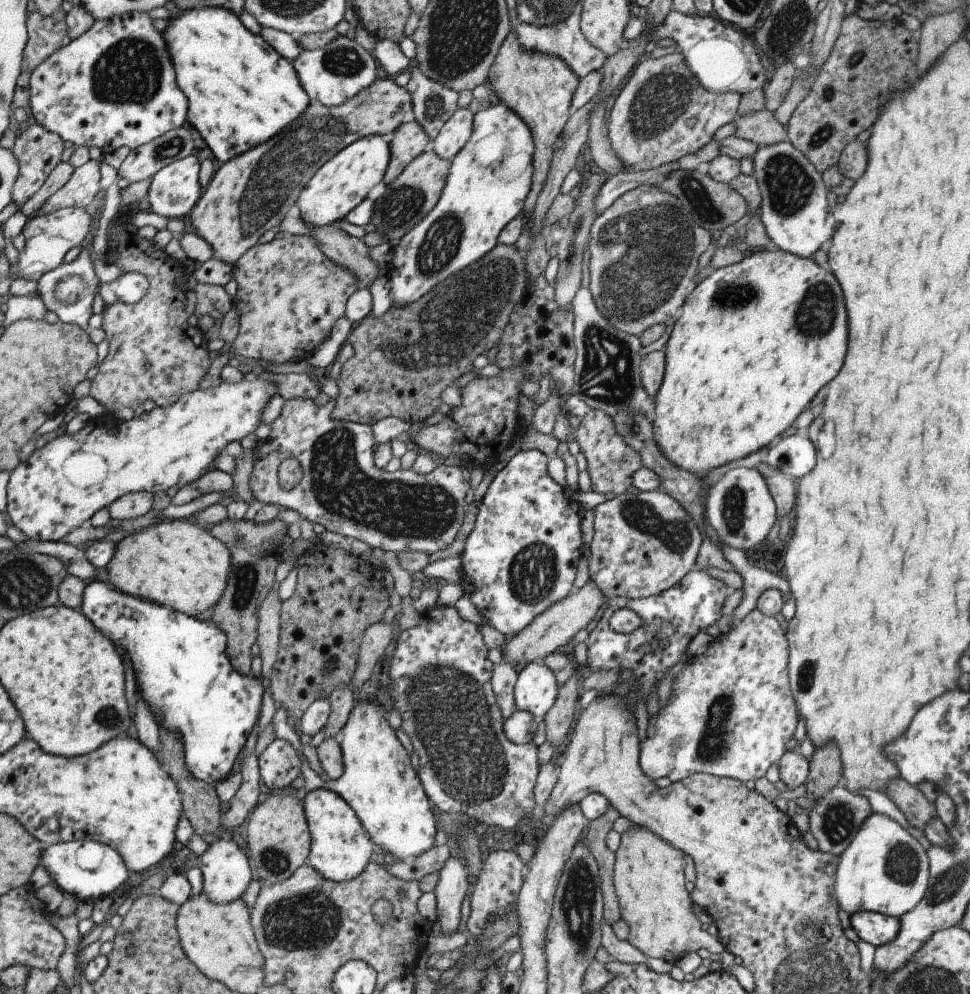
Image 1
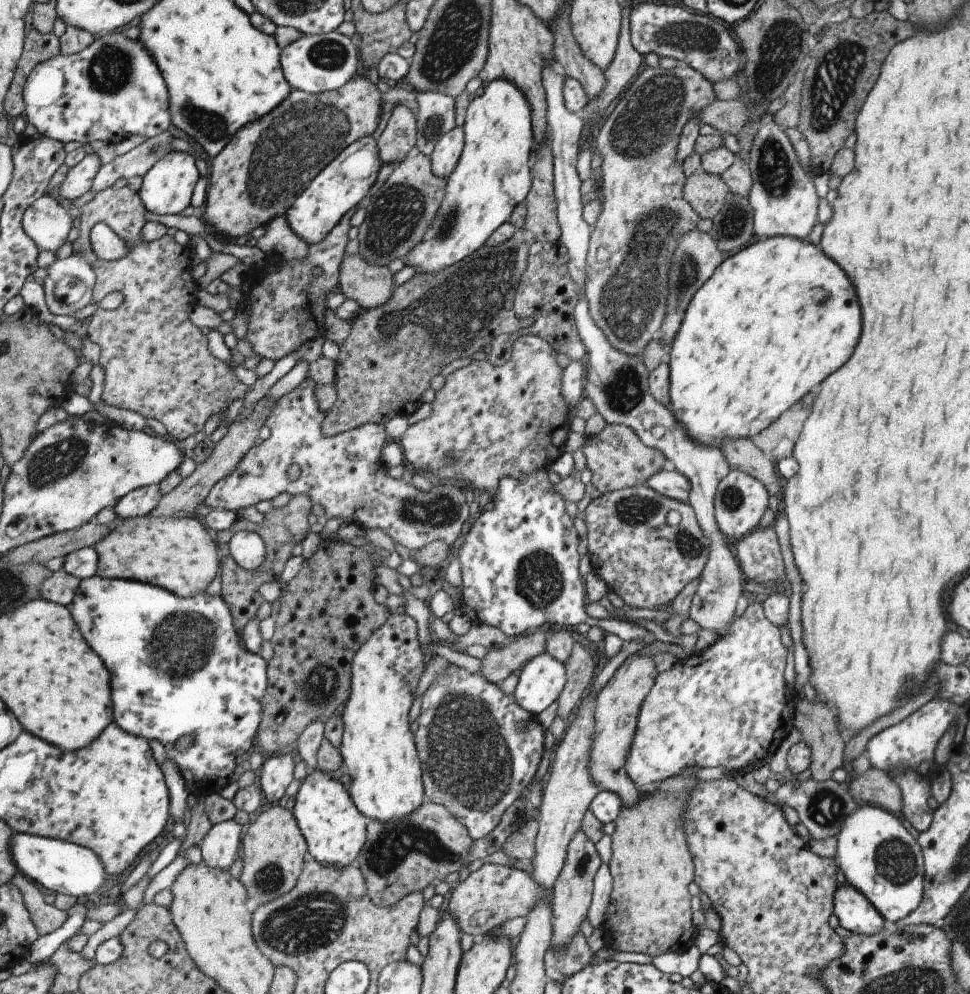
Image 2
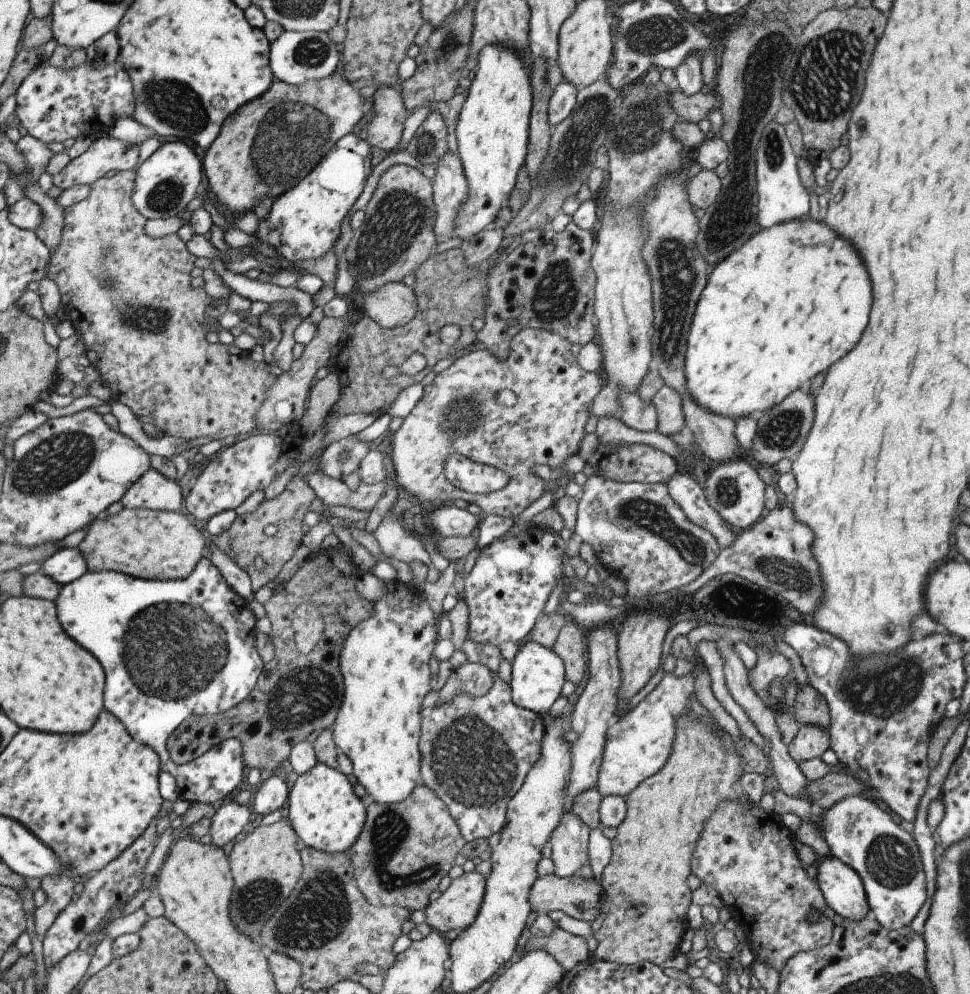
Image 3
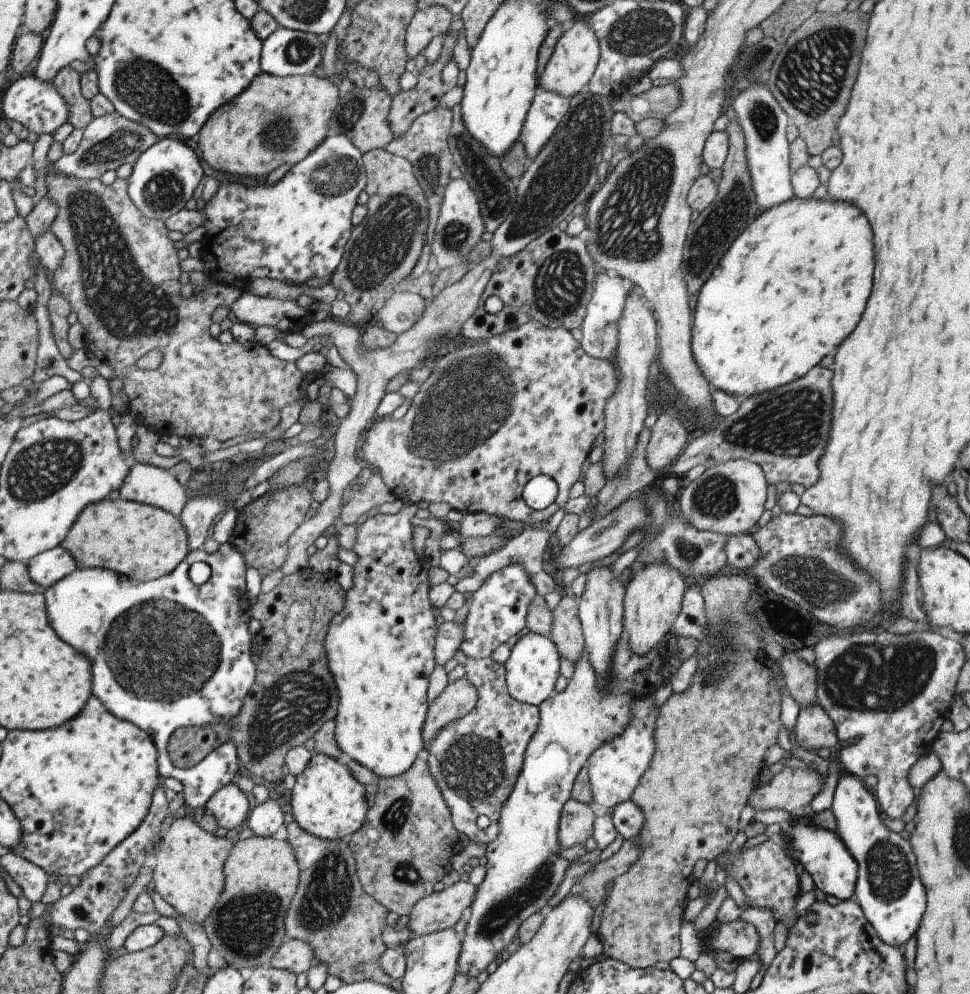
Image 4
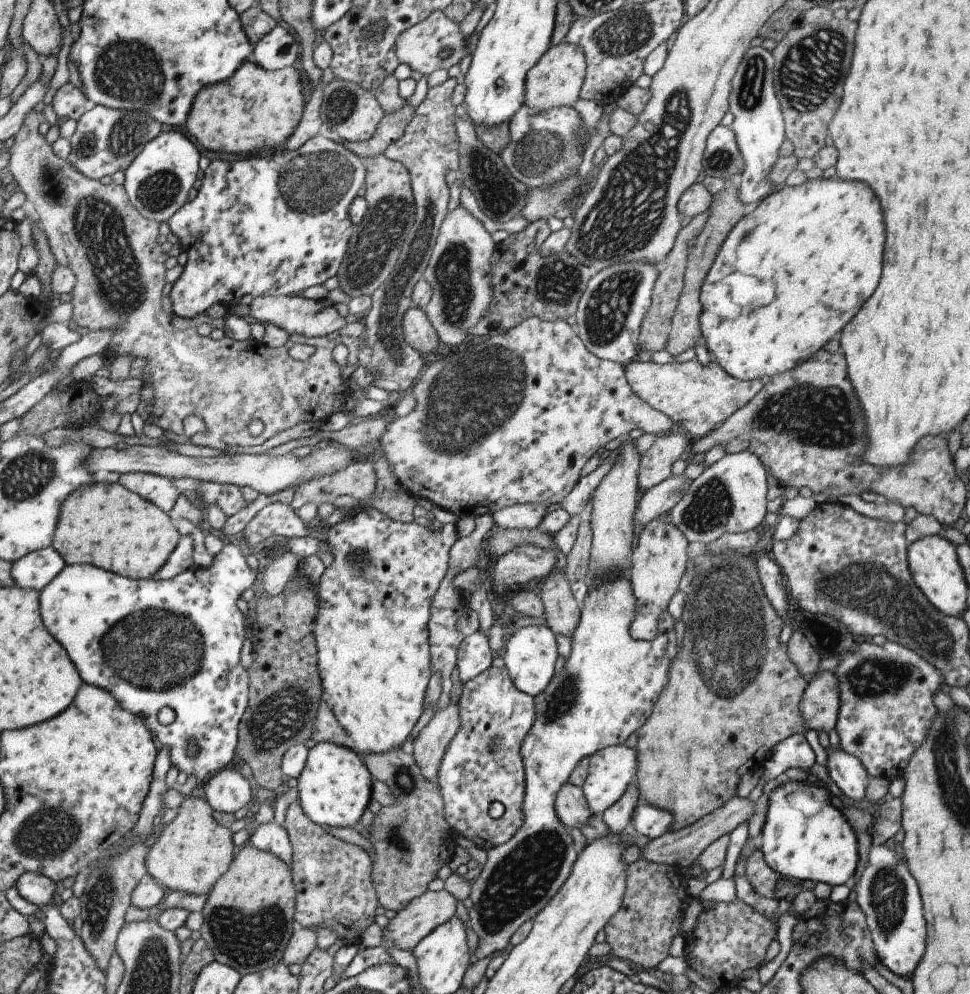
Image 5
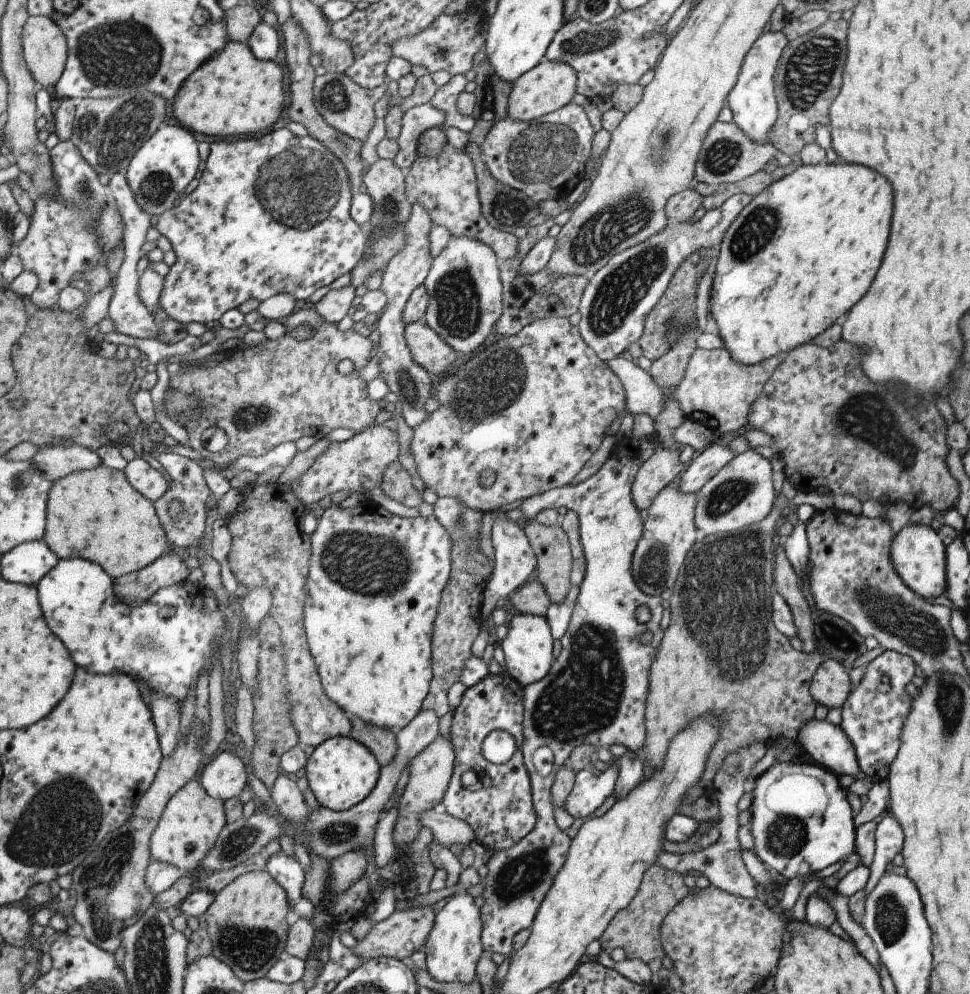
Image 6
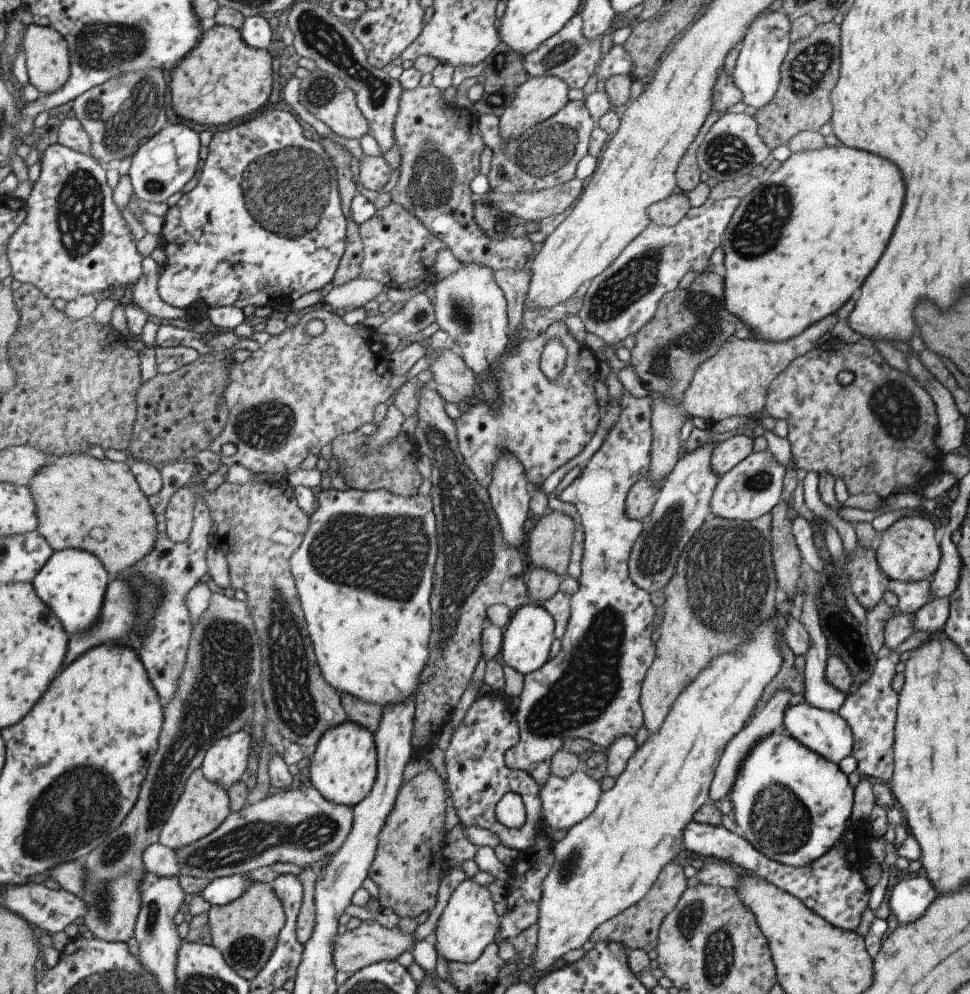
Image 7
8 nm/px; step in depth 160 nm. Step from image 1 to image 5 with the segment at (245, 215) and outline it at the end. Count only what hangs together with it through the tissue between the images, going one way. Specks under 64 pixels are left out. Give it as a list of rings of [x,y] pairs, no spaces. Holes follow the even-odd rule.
[[[243,61],[226,81],[205,85],[194,96],[185,130],[205,150],[221,154],[255,156],[265,148],[279,147],[291,135],[303,110],[299,78],[293,67],[270,71]]]

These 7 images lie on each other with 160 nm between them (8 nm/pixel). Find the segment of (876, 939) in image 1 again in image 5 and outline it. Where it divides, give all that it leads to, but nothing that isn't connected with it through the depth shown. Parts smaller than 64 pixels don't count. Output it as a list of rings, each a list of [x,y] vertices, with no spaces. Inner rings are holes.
[[[783,781],[768,796],[759,850],[765,864],[789,880],[811,880],[829,886],[849,884],[857,866],[857,838],[841,811],[833,807],[826,786],[807,781]]]

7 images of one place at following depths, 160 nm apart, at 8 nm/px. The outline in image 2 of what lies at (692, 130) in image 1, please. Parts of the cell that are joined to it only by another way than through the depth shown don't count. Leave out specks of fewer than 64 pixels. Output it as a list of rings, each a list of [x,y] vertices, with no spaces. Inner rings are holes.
[[[685,64],[672,69],[643,68],[641,74],[623,90],[621,100],[611,110],[593,140],[601,157],[601,210],[591,231],[585,259],[584,298],[589,316],[605,335],[611,348],[635,356],[657,335],[664,317],[668,256],[676,240],[700,221],[698,214],[682,197],[686,179],[681,164],[676,163],[678,136],[691,116],[698,120],[698,110],[716,98],[711,82]]]

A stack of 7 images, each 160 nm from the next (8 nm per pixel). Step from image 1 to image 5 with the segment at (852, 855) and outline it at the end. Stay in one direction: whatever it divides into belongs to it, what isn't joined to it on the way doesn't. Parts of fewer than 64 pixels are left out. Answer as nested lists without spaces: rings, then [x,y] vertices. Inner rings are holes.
[[[828,747],[826,751],[826,771],[837,788],[849,798],[865,798],[864,792],[871,776],[866,773],[859,759],[841,747]],[[871,845],[868,861],[855,884],[857,906],[863,913],[879,962],[895,976],[907,976],[919,964],[925,946],[925,922],[921,916],[917,884],[907,872],[907,866],[897,860],[893,850],[887,850],[883,845]]]

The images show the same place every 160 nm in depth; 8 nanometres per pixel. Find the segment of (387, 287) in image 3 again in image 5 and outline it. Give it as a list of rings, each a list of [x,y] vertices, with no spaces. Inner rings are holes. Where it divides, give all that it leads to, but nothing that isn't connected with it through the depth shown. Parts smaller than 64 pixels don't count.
[[[411,306],[404,312],[401,328],[404,341],[419,354],[433,353],[439,346],[435,329],[428,323],[428,318],[420,308]]]

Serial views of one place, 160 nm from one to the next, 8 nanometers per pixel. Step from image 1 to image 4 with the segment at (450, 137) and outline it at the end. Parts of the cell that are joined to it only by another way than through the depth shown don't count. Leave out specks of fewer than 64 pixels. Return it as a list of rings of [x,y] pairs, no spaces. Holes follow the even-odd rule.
[[[462,178],[450,180],[443,191],[442,203],[437,220],[434,222],[434,234],[430,242],[430,252],[433,253],[435,259],[436,271],[449,267],[459,268],[459,265],[463,264],[471,266],[465,261],[467,252],[481,241],[484,232],[479,205],[467,181]]]

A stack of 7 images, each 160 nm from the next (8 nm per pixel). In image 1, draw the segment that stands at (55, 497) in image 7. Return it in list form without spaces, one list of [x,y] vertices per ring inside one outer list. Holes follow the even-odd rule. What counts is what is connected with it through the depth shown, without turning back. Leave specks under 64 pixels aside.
[[[167,520],[126,535],[116,542],[114,553],[104,569],[105,581],[115,589],[141,597],[177,612],[195,617],[213,606],[221,596],[230,565],[230,554],[219,539],[213,538],[207,528],[189,520]]]

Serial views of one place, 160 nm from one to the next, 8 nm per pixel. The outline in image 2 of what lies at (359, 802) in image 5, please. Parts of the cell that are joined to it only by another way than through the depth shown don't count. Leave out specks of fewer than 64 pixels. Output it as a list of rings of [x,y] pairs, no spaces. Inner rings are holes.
[[[308,769],[303,779],[291,780],[285,788],[282,803],[288,803],[296,825],[306,842],[308,857],[315,859],[321,866],[341,868],[350,864],[366,841],[366,822],[357,810],[347,789],[337,780],[319,769]]]

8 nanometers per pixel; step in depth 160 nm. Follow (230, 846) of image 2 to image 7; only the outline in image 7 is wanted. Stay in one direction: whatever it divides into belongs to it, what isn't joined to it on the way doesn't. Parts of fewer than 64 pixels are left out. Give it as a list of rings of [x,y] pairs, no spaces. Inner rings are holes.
[[[240,729],[229,736],[219,738],[203,756],[200,770],[211,784],[226,789],[239,782],[245,771],[251,742],[248,729]]]

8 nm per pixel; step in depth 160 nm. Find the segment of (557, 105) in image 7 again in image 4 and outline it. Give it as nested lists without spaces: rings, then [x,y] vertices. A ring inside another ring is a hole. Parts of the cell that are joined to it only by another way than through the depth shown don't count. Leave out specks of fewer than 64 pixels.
[[[573,20],[566,26],[563,34],[560,34],[549,60],[536,78],[537,89],[561,95],[566,99],[574,97],[589,82],[599,55],[597,37],[586,24],[586,20],[581,22]]]

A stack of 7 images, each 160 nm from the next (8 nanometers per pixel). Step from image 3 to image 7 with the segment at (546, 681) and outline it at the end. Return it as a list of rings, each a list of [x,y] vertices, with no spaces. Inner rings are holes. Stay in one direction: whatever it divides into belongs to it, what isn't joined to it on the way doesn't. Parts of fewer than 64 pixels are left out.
[[[522,605],[514,610],[507,626],[502,631],[499,656],[505,665],[525,674],[534,673],[549,660],[549,651],[554,632],[553,618],[537,605]]]

